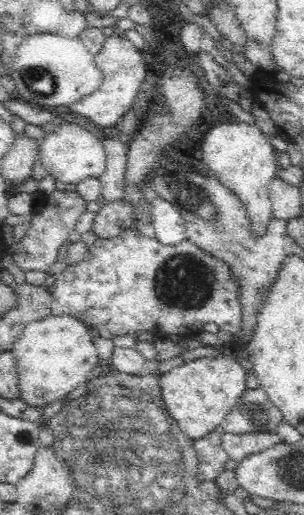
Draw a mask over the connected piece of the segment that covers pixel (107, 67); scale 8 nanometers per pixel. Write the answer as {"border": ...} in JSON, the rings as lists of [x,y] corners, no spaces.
{"border":[[[113,34],[107,37],[101,51],[94,55],[93,59],[102,72],[104,80],[102,80],[98,90],[95,90],[92,94],[87,94],[78,102],[73,102],[69,108],[72,112],[78,112],[80,116],[92,120],[96,126],[115,126],[134,104],[134,99],[140,92],[140,86],[147,76],[142,51],[136,49],[125,36]]]}

